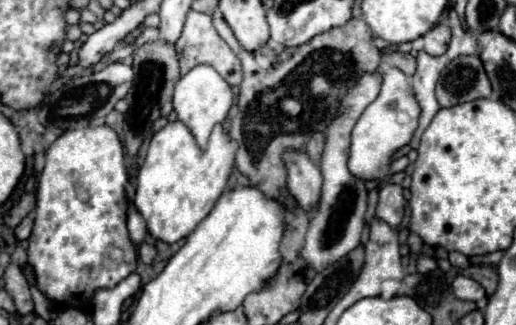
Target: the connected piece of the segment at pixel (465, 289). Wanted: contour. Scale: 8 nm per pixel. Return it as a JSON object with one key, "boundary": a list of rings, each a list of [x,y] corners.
{"boundary":[[[458,274],[458,276],[454,278],[452,290],[454,290],[454,294],[456,294],[458,298],[462,298],[462,300],[472,300],[472,302],[482,300],[482,286],[480,286],[476,280],[466,278],[466,276],[462,276],[462,274]]]}

